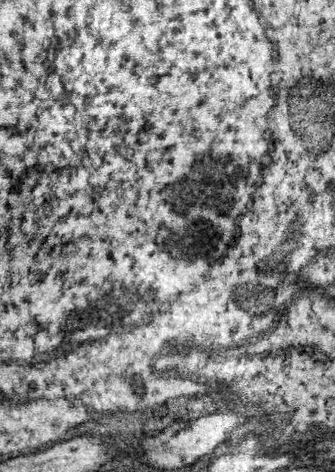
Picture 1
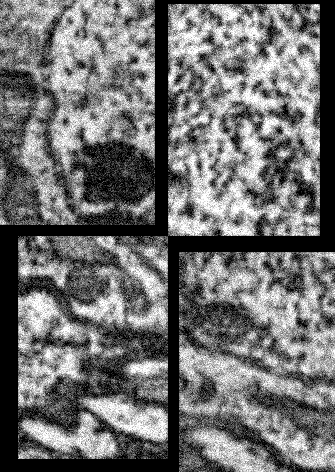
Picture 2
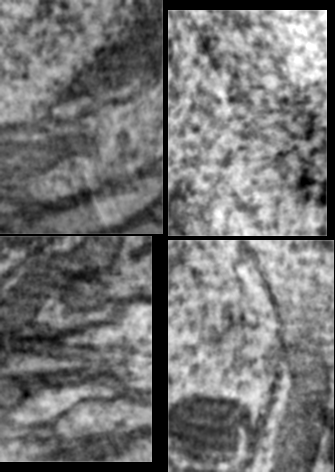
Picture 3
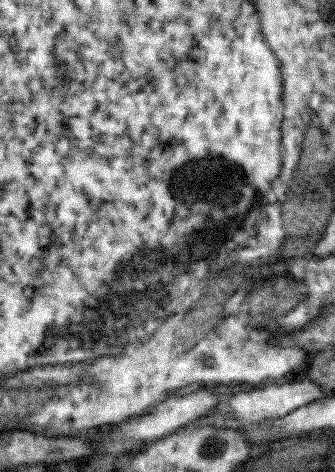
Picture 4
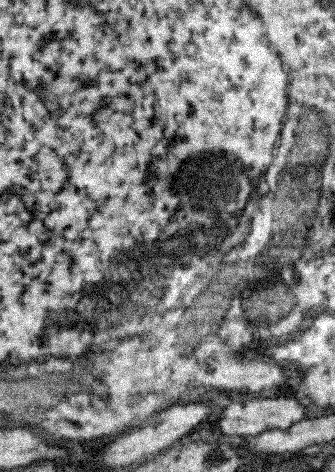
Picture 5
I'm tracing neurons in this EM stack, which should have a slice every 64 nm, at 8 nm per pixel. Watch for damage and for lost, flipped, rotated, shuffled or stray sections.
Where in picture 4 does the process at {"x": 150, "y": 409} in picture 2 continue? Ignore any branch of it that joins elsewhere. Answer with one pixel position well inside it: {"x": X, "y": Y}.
{"x": 271, "y": 401}

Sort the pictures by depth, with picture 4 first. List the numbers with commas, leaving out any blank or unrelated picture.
4, 5, 3, 2, 1

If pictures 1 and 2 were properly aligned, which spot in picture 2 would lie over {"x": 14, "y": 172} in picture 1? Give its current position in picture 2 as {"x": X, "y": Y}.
{"x": 311, "y": 175}

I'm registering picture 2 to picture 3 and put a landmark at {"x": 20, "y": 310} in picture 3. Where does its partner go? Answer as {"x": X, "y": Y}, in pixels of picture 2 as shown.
{"x": 139, "y": 308}

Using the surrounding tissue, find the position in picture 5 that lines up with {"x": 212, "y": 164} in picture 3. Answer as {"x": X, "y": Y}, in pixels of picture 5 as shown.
{"x": 67, "y": 154}

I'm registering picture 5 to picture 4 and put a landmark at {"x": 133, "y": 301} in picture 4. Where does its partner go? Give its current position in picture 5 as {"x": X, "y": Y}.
{"x": 128, "y": 291}

